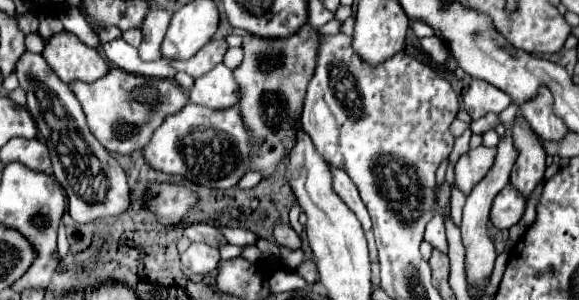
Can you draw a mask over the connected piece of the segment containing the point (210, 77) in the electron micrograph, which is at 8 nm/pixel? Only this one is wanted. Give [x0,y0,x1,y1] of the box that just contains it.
[189,63,241,109]

